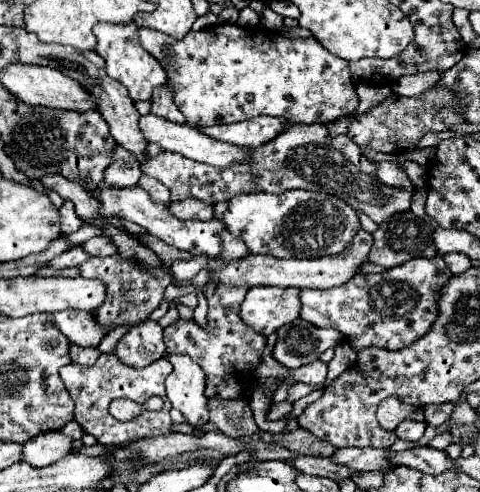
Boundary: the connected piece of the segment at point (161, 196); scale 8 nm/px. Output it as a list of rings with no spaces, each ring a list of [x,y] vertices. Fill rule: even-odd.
[[[142,175],[140,177],[140,183],[138,183],[148,195],[150,195],[150,199],[152,201],[156,201],[156,203],[162,203],[162,205],[168,205],[170,203],[170,191],[160,183],[160,181],[156,181],[156,179],[150,179],[150,177],[146,177],[146,175]]]

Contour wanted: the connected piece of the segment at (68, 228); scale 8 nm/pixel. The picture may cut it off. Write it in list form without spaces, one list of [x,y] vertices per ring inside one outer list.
[[[64,201],[58,211],[60,211],[60,229],[62,229],[62,233],[74,233],[74,231],[80,229],[82,221],[78,221],[78,217],[74,213],[74,205],[70,205],[70,201]]]

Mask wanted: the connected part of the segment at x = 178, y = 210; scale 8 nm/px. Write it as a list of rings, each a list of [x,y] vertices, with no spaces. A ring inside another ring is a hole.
[[[186,199],[186,201],[178,201],[178,203],[170,203],[168,209],[180,221],[190,221],[190,219],[210,221],[210,219],[214,219],[214,207],[204,203],[204,201],[196,201],[196,199]]]

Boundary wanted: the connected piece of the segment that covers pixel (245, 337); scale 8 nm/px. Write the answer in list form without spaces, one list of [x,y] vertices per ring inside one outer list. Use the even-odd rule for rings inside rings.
[[[206,283],[204,293],[208,297],[208,325],[198,327],[194,321],[182,321],[164,329],[164,343],[168,353],[190,355],[206,373],[206,397],[246,397],[242,379],[248,377],[248,369],[262,357],[266,337],[254,333],[238,315],[238,307],[244,301],[246,287],[228,287],[218,283]]]

